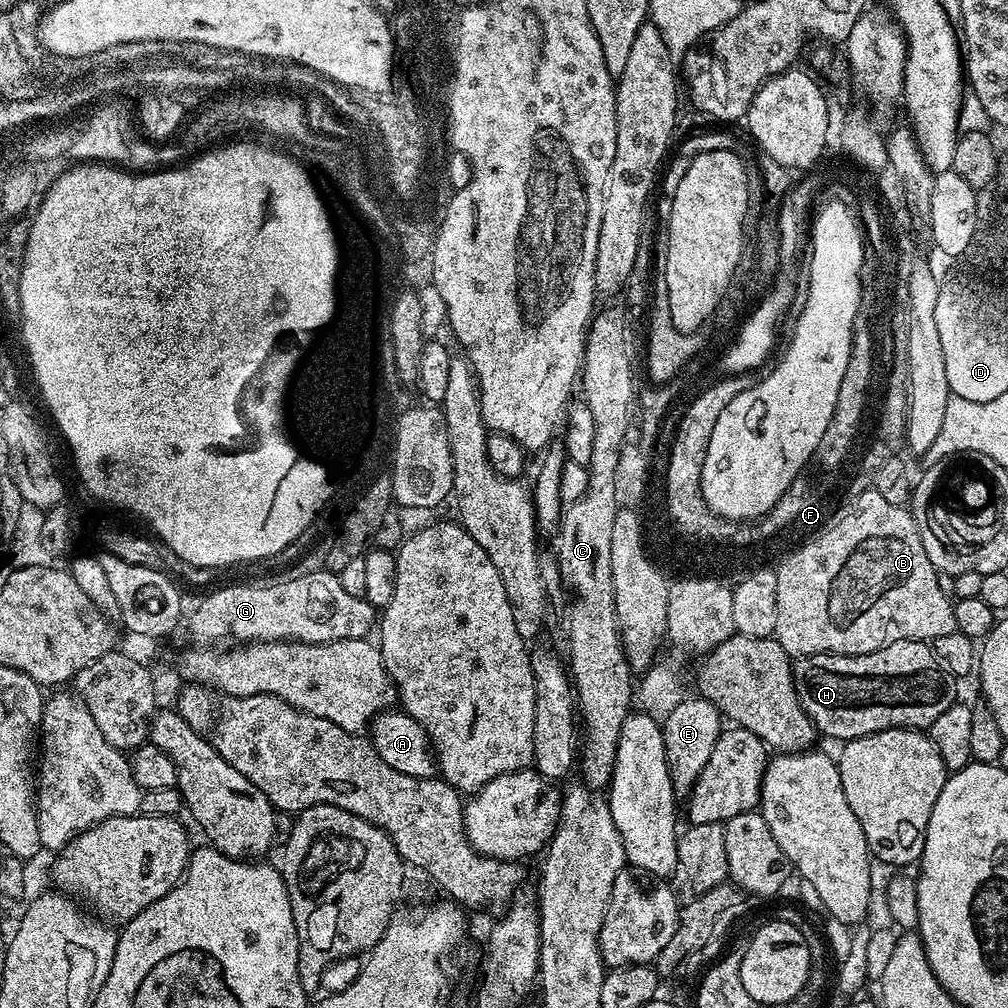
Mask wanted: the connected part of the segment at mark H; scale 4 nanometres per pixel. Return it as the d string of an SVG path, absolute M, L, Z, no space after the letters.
M899 640L893 644L888 644L884 648L880 648L877 652L870 654L862 654L861 656L805 656L797 659L792 665L792 681L796 687L798 694L798 702L802 702L802 710L806 710L808 717L812 719L812 723L816 725L817 733L828 736L833 736L834 739L840 740L839 742L847 742L854 738L862 738L869 736L875 732L882 730L890 730L891 728L915 728L917 730L926 730L934 722L936 718L946 714L946 710L950 710L950 706L957 703L958 696L956 696L956 688L954 685L953 677L945 672L944 667L940 665L940 661L936 659L935 654L932 652L931 643L922 640Z

